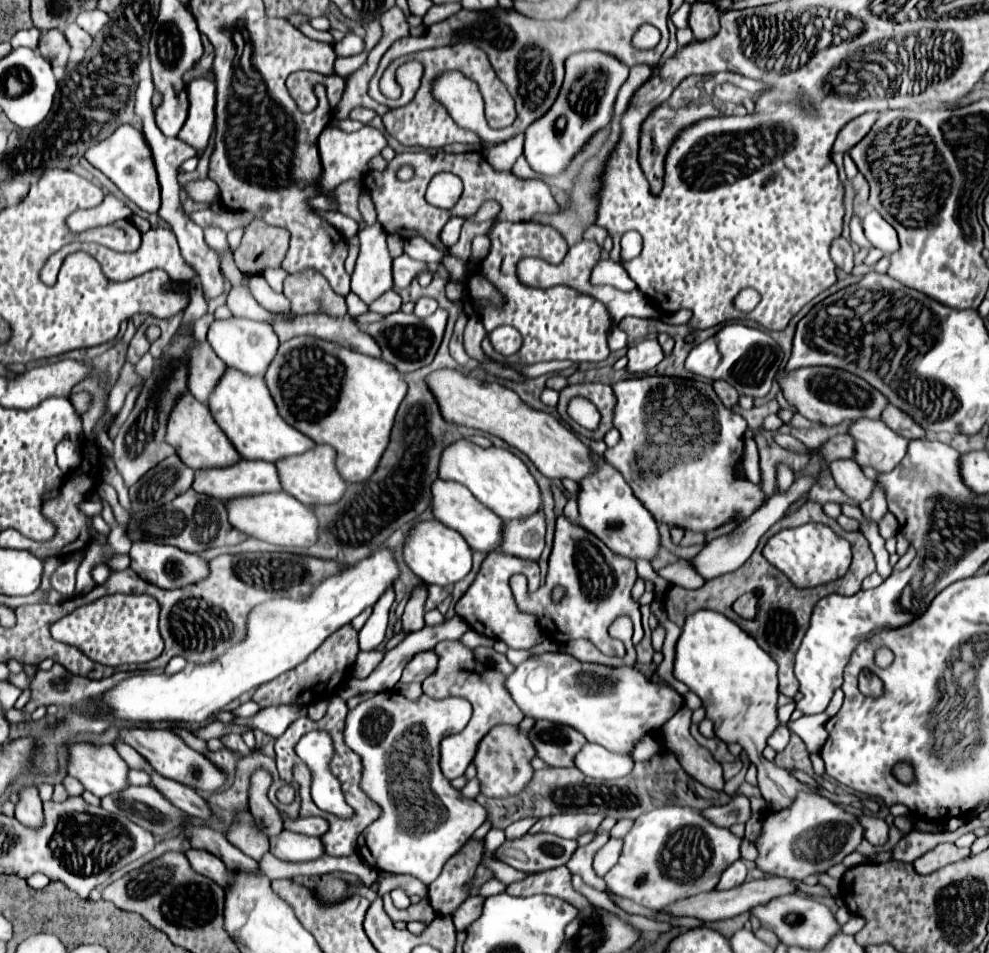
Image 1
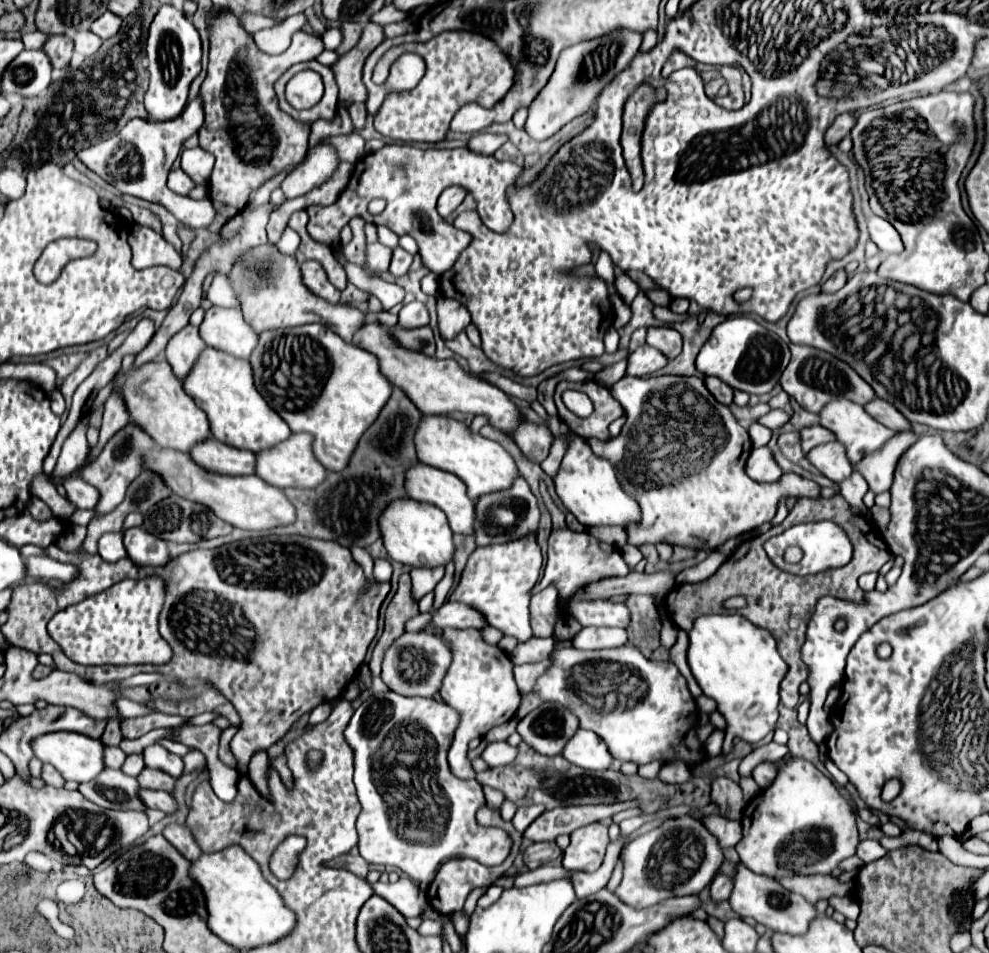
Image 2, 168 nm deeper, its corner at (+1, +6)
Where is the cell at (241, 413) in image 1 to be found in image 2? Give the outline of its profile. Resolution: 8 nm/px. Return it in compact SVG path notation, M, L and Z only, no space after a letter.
M207 347L193 371L183 381L183 387L207 413L213 437L225 445L259 453L291 437L289 425L267 405L267 401L255 389L251 363L245 359L237 359L233 355L225 355L223 351Z

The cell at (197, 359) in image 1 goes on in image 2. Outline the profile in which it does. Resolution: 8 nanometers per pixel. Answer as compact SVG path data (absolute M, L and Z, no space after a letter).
M193 325L183 327L177 335L171 337L171 341L167 343L167 349L165 349L165 357L167 357L169 365L173 367L173 373L181 381L191 373L191 367L197 363L201 351L205 347L207 345L203 343L199 329Z

